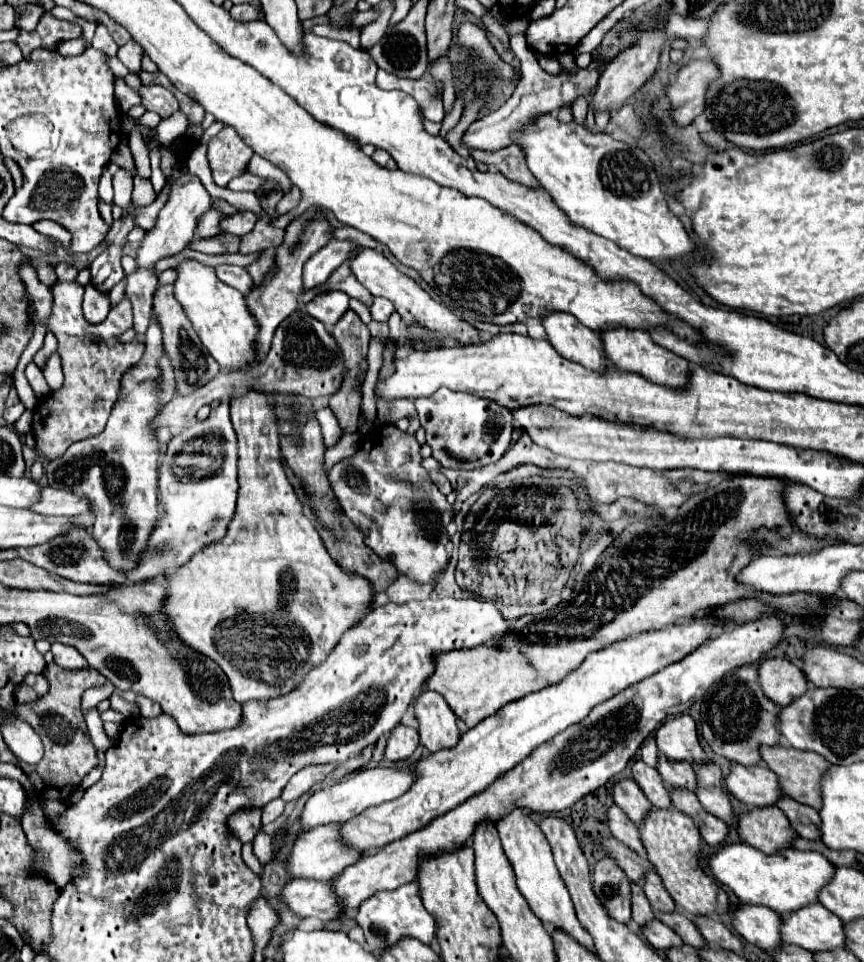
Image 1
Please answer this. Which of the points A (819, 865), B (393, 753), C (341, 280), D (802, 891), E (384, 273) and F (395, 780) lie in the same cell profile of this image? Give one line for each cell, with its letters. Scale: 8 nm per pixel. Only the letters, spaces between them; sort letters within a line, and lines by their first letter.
A D
B
C
E
F

